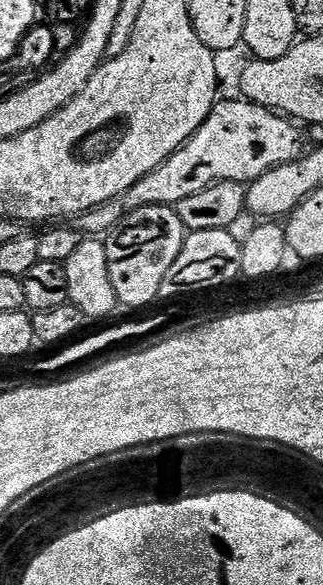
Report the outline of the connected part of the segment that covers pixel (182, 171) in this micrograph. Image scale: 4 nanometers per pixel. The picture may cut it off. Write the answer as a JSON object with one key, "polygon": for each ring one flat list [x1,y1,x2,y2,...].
{"polygon":[[218,100,211,115,201,124,199,131,195,131,191,140,124,193,124,208,130,210,148,205,175,207,187,199,187,195,195,195,195,191,203,191,216,181,248,183,259,179,259,175,271,171,277,165,291,163,302,156,303,133,297,130,300,128,290,118,253,101,236,100]]}

